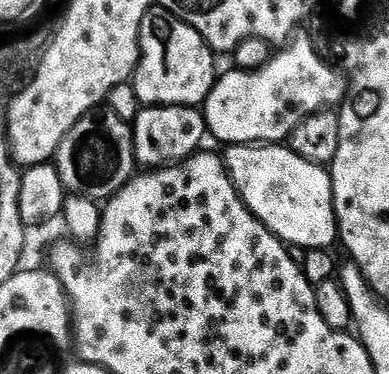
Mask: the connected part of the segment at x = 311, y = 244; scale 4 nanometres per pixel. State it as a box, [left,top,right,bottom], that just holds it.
[225,144,340,251]

